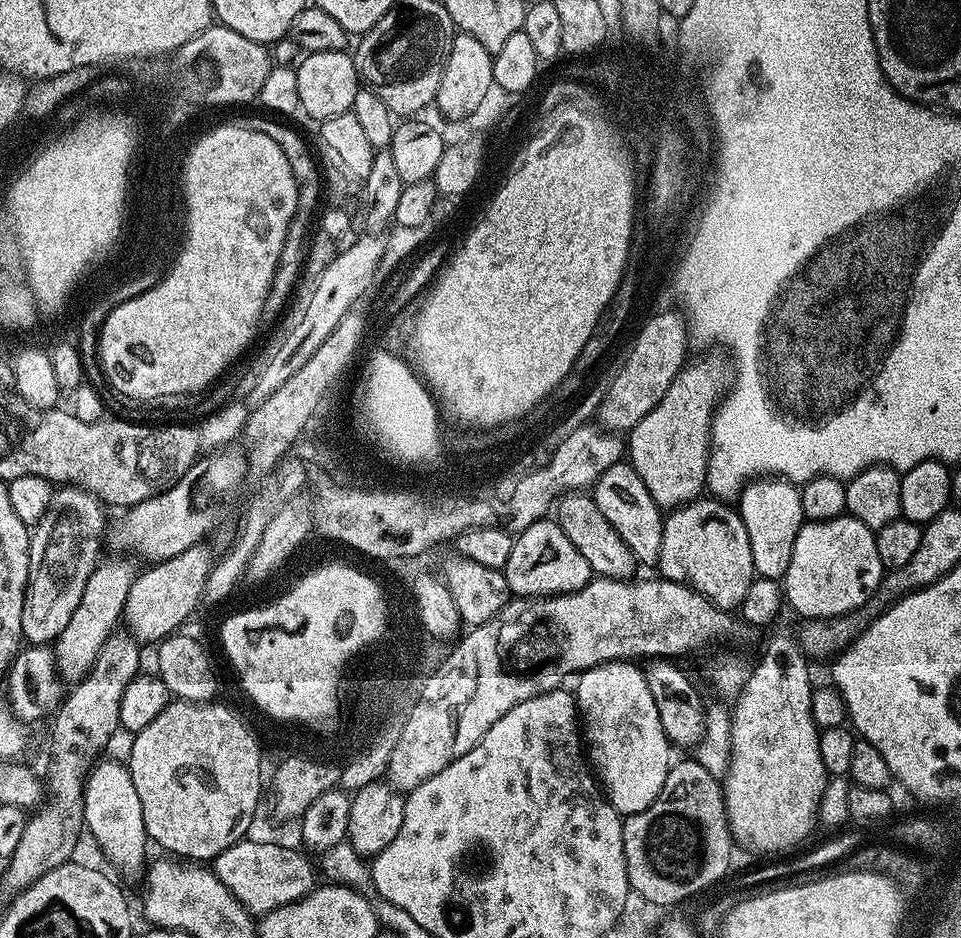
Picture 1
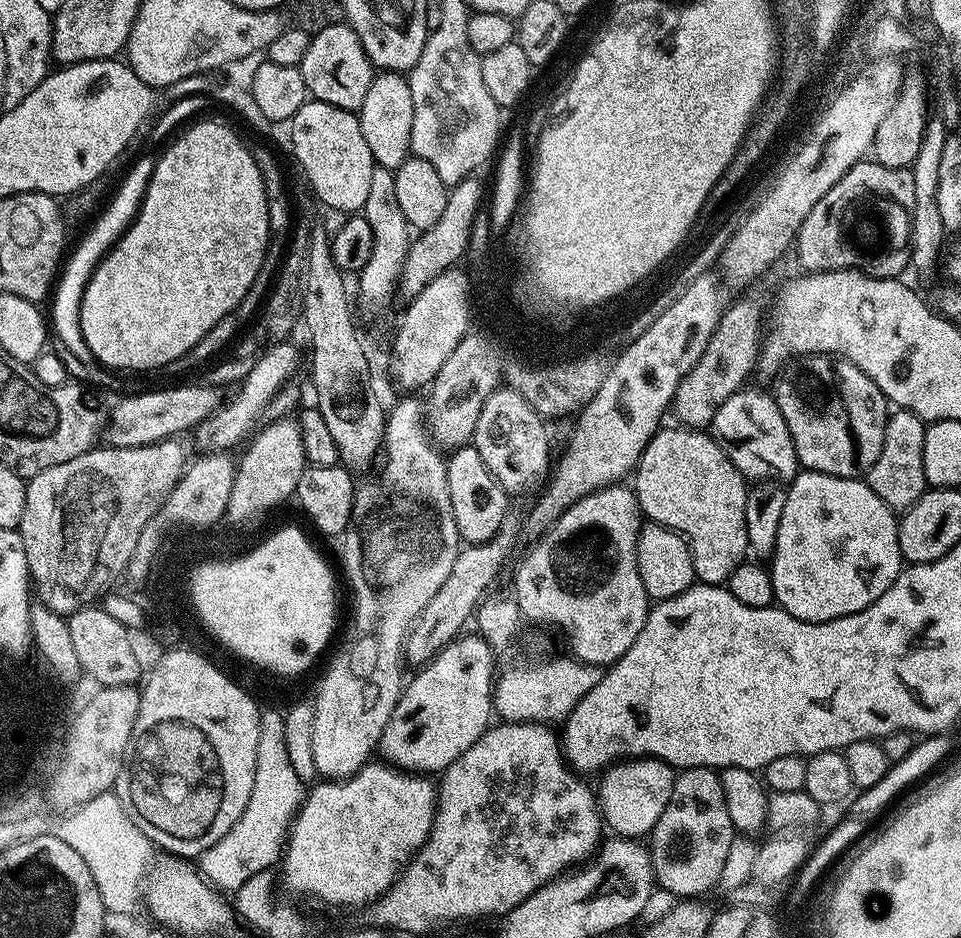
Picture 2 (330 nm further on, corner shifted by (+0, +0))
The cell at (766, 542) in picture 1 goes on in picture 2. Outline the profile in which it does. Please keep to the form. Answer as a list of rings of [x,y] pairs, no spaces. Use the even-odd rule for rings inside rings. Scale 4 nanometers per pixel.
[[[745,386],[739,392],[730,394],[722,406],[718,406],[718,414],[714,414],[710,425],[711,435],[720,449],[728,455],[730,462],[748,482],[790,482],[798,471],[798,461],[794,450],[794,438],[790,438],[790,426],[786,426],[786,418],[782,418],[782,410],[778,410],[778,402],[771,391],[759,392],[753,386]]]

